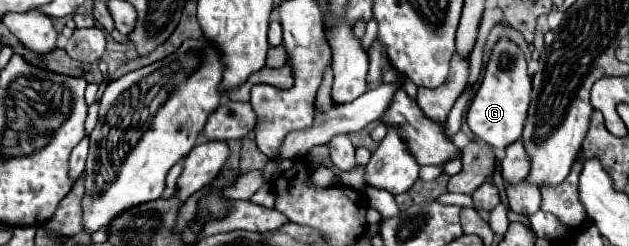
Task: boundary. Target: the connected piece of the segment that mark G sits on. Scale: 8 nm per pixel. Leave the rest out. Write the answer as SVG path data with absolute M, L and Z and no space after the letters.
M499 38L499 42L491 50L481 86L469 106L467 124L479 140L499 150L507 148L509 144L521 138L529 102L531 102L531 78L527 74L525 56L513 40Z

